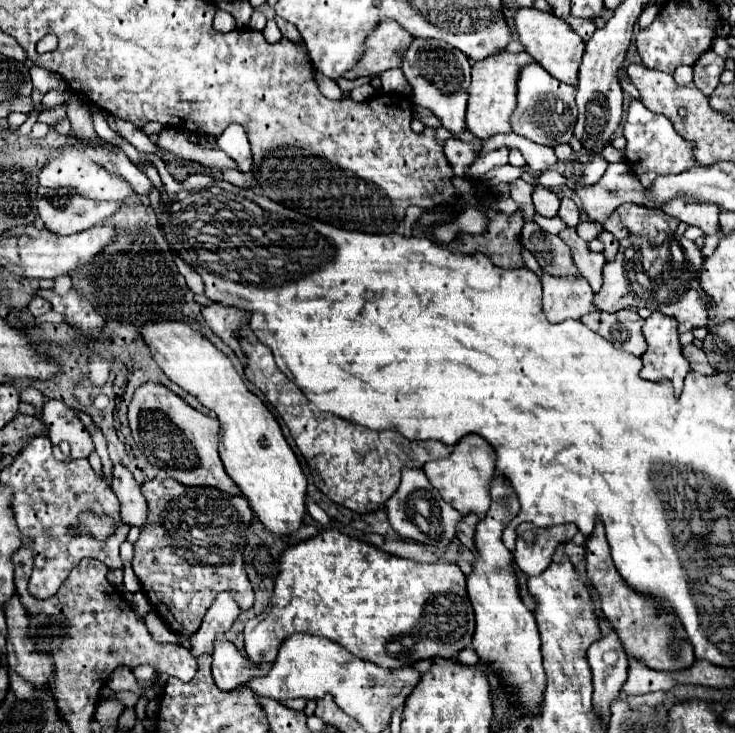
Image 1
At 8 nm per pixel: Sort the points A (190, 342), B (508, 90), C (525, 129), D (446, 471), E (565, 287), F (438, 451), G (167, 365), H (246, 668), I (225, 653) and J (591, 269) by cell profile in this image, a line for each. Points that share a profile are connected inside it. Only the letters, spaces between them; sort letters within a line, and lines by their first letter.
A G
B
C
D
E
F
H I
J

